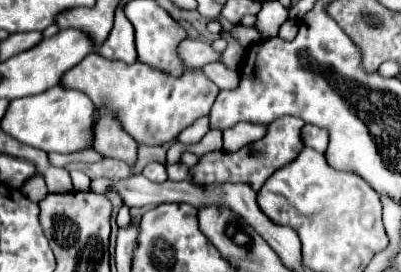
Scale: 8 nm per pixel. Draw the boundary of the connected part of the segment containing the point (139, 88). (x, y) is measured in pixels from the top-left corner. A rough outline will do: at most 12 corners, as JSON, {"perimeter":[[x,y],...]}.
{"perimeter":[[91,52],[61,86],[159,146],[211,112],[201,68],[179,78]]}

